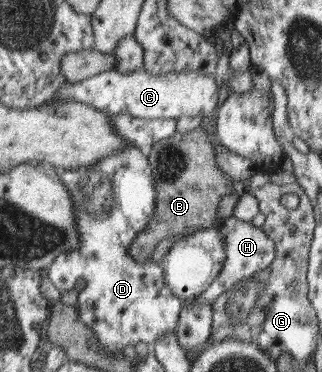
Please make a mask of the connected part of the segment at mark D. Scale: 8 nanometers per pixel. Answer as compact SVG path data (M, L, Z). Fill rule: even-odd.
M127 146L120 154L105 156L86 168L60 170L60 178L73 202L81 243L53 260L47 268L48 278L65 292L73 290L77 282L85 282L76 306L80 320L97 336L97 352L124 354L128 344L143 341L151 347L155 340L174 334L184 300L168 287L161 265L137 264L129 254L129 245L155 215L155 174L148 156Z

